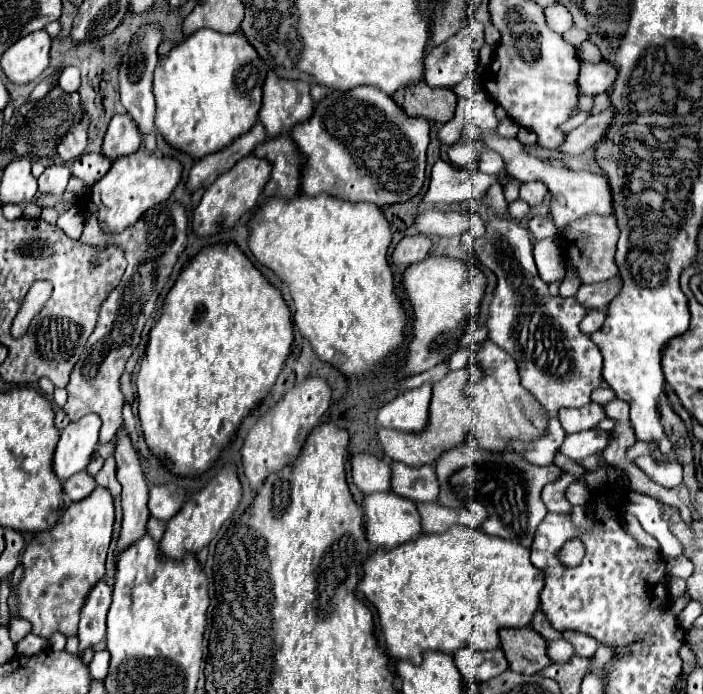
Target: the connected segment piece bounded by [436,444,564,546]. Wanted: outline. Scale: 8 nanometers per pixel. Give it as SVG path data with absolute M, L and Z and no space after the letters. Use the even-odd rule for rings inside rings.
M460 444L446 450L436 460L436 476L440 482L440 506L466 506L468 502L478 502L486 508L488 518L482 524L482 530L490 536L508 538L514 542L532 544L538 524L546 514L546 506L540 498L540 492L546 484L561 478L564 471L556 464L534 466L524 456L516 452L490 452L476 444Z

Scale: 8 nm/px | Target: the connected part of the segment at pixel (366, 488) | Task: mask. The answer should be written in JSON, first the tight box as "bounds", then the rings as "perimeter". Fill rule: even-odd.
{"bounds":[352,454,390,494],"perimeter":[[[352,454],[352,478],[362,494],[390,490],[390,464],[372,454]]]}

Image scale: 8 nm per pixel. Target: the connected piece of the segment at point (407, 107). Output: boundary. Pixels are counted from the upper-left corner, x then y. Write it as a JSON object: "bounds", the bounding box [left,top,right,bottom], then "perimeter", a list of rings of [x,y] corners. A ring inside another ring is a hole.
{"bounds":[402,80,458,124],"perimeter":[[[424,80],[404,88],[402,110],[408,116],[422,116],[440,124],[454,118],[458,96],[450,88],[430,88]]]}

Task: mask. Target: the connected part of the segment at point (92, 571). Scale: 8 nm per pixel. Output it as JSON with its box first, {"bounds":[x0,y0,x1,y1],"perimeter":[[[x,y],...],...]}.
{"bounds":[18,488,114,638],"perimeter":[[[96,488],[80,502],[72,502],[62,520],[58,520],[52,532],[38,532],[22,554],[26,568],[22,582],[18,584],[18,610],[24,620],[32,624],[32,634],[50,638],[60,632],[66,638],[76,636],[80,622],[80,608],[88,592],[102,580],[106,572],[106,554],[112,538],[114,524],[114,498],[106,488]]]}

